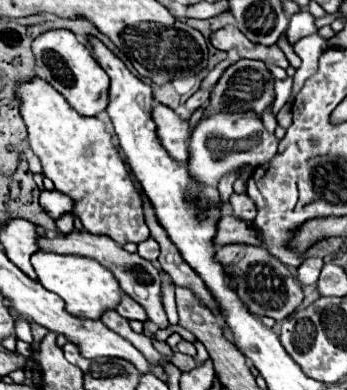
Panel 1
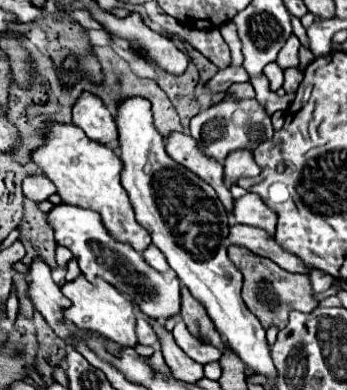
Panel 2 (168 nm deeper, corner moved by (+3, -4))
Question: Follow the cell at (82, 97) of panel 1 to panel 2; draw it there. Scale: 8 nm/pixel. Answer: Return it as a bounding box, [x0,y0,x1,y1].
[72,92,118,150]

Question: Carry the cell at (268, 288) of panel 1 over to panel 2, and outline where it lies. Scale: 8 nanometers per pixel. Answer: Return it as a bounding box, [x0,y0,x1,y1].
[228,246,318,328]

